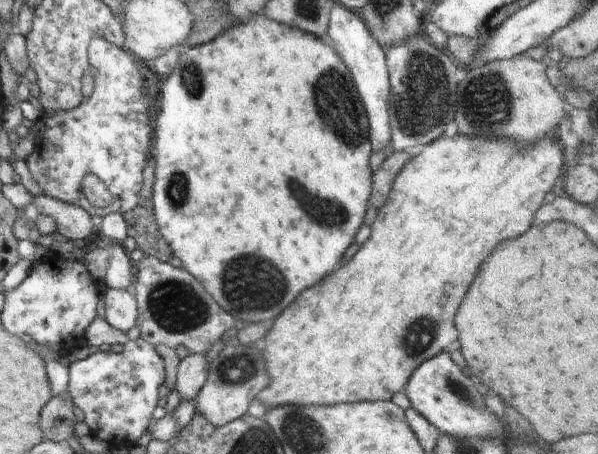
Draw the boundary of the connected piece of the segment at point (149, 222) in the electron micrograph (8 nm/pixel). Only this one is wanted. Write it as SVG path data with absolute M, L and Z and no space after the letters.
M147 160L143 170L143 187L141 190L140 204L123 214L128 225L127 233L136 240L138 249L146 257L156 257L162 262L168 262L173 256L172 249L164 240L161 230L155 221L152 204L153 184L155 177L155 160Z

